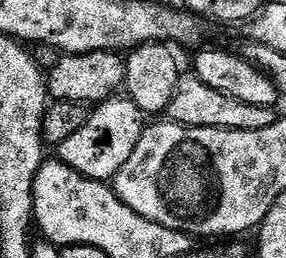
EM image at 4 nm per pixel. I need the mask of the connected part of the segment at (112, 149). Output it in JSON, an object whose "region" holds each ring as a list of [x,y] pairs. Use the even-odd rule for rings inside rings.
{"region":[[[131,98],[106,99],[88,114],[85,126],[77,129],[77,133],[73,133],[69,141],[58,147],[57,157],[65,165],[69,165],[69,169],[75,169],[85,177],[114,180],[125,161],[133,157],[133,149],[137,149],[137,141],[141,141],[144,126],[145,114]]]}

